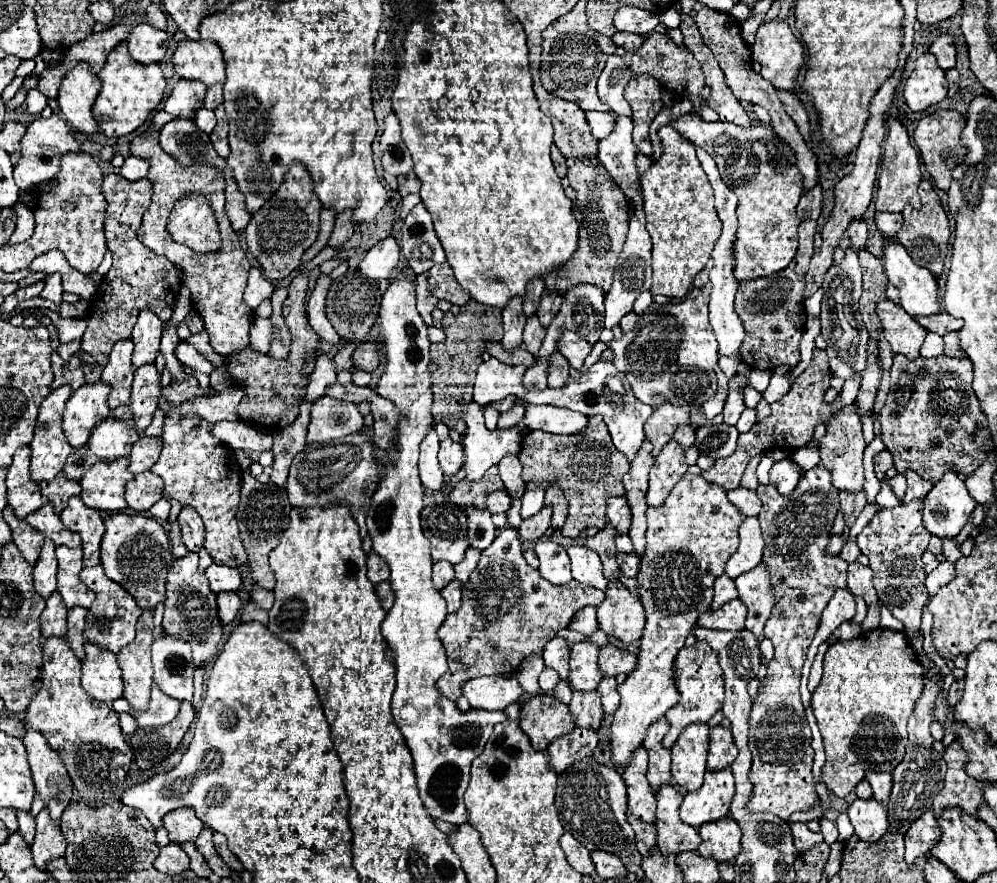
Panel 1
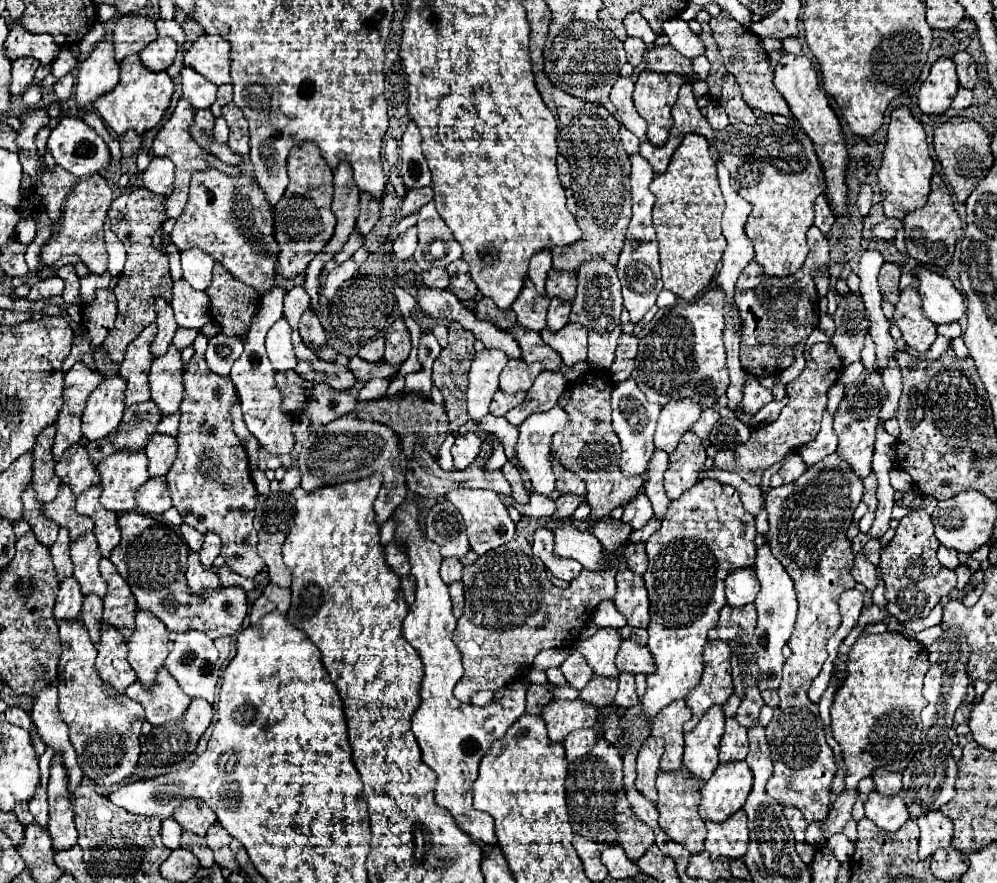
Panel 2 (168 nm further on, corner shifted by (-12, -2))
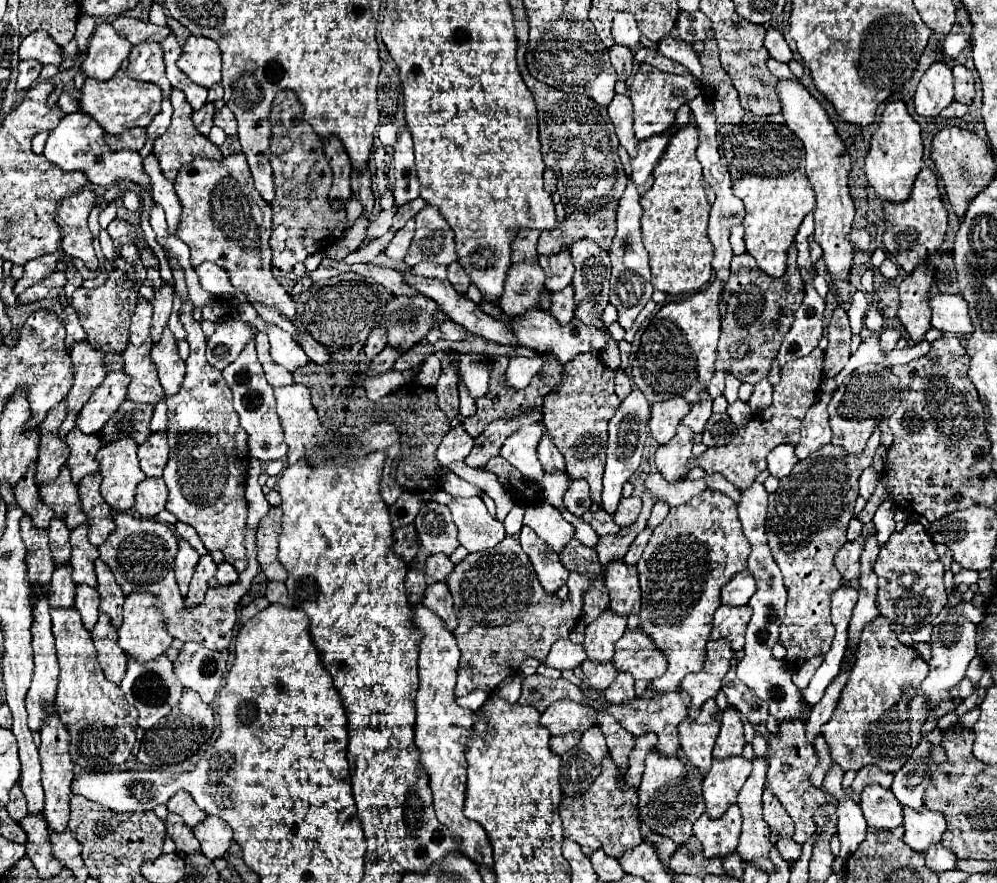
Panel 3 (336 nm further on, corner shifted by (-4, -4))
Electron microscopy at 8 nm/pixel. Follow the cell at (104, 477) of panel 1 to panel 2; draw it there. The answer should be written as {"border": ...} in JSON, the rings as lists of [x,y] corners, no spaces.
{"border":[[[117,451],[97,463],[101,475],[103,507],[125,513],[135,509],[135,491],[149,479],[145,451]]]}

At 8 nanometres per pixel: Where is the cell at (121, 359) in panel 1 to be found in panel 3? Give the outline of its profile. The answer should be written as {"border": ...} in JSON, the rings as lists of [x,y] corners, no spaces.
{"border":[[[141,299],[131,319],[129,327],[129,343],[123,351],[123,371],[131,377],[127,387],[127,399],[139,403],[159,403],[163,401],[163,389],[159,385],[159,377],[155,365],[149,357],[153,341],[149,335],[153,307],[149,301]]]}

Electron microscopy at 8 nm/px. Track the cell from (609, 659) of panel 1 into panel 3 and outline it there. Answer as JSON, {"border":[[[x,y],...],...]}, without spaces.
{"border":[[[627,629],[615,643],[613,665],[617,667],[617,671],[629,673],[635,679],[651,681],[665,673],[667,659],[641,629]]]}

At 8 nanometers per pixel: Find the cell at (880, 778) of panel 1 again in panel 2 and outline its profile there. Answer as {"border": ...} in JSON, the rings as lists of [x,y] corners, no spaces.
{"border":[[[875,769],[873,771],[873,785],[875,791],[881,795],[897,795],[899,787],[901,787],[901,779],[899,773],[889,773],[885,769]]]}

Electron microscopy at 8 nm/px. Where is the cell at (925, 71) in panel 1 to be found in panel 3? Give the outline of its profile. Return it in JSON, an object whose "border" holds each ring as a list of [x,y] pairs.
{"border":[[[933,63],[921,77],[915,91],[915,111],[923,117],[939,117],[953,101],[953,75],[945,63]]]}

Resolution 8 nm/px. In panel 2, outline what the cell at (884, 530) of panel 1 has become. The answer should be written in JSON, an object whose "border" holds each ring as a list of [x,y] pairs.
{"border":[[[913,511],[901,519],[889,547],[883,547],[881,551],[879,571],[883,573],[887,587],[885,589],[887,611],[901,623],[927,617],[929,611],[941,601],[941,597],[949,595],[957,583],[955,571],[945,569],[937,561],[937,547],[939,541],[933,533],[931,517],[925,511]]]}

